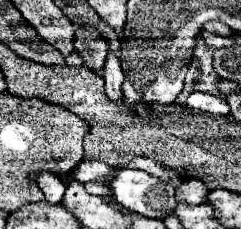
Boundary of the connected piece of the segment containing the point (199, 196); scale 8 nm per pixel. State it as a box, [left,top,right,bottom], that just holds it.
[176,180,208,204]

